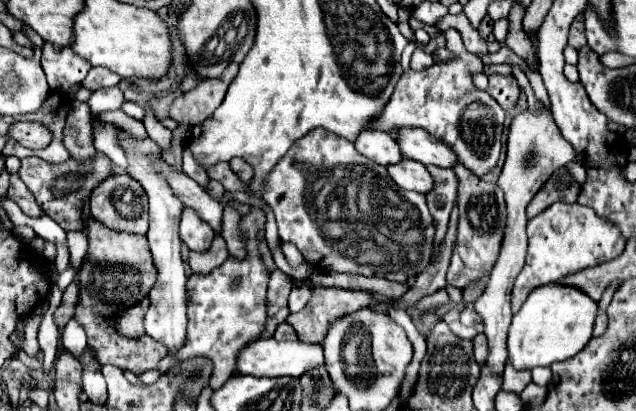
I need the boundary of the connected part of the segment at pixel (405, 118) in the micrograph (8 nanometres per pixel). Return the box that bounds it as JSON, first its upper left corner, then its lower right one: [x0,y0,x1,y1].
[376,30,506,176]

